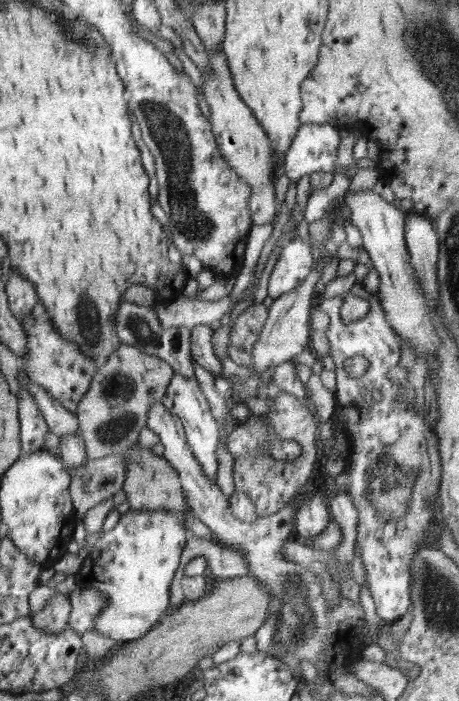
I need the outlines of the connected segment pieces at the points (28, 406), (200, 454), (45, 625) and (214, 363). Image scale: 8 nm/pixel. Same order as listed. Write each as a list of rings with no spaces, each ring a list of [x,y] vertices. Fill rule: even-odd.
[[[20,388],[19,401],[17,401],[19,412],[19,437],[23,452],[34,453],[45,449],[44,436],[48,434],[49,426],[42,411],[38,408],[34,397]]]
[[[174,374],[166,393],[161,398],[162,404],[182,421],[188,444],[202,465],[204,472],[216,483],[216,471],[218,470],[218,459],[216,458],[216,446],[218,444],[218,425],[210,411],[210,403],[206,399],[200,382],[197,378],[184,378],[180,374]]]
[[[56,591],[40,612],[31,614],[32,625],[44,632],[57,635],[67,625],[71,610],[69,597]]]
[[[198,325],[191,330],[191,353],[200,366],[208,372],[219,374],[224,371],[223,363],[216,357],[211,344],[214,330],[208,325]]]

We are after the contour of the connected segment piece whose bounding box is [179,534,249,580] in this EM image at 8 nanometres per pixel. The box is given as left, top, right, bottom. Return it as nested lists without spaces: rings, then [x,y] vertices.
[[[192,534],[188,535],[186,546],[182,551],[179,571],[182,572],[186,564],[200,555],[208,559],[208,572],[214,574],[218,580],[249,574],[249,566],[238,552],[230,548],[224,549],[216,542]]]

